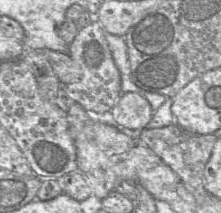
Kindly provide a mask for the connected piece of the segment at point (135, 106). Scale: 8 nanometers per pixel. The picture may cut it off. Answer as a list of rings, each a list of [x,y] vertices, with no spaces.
[[[135,92],[122,93],[110,112],[116,126],[132,131],[146,128],[154,114],[149,101]]]

